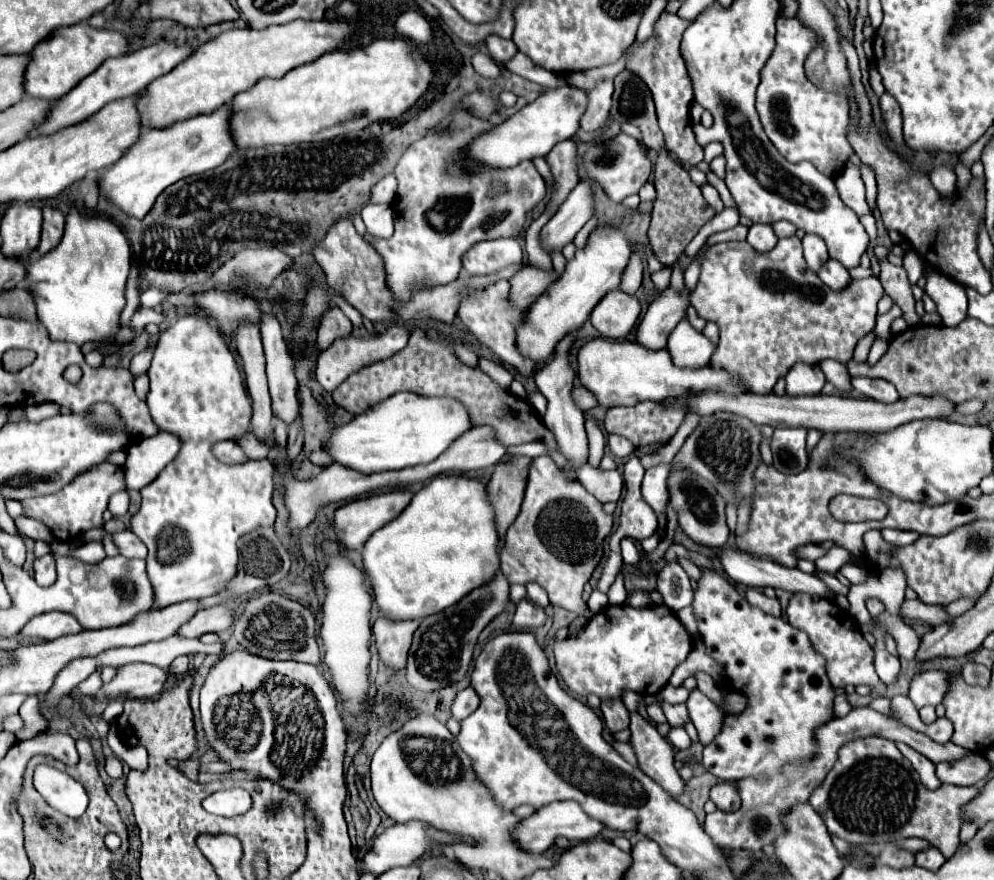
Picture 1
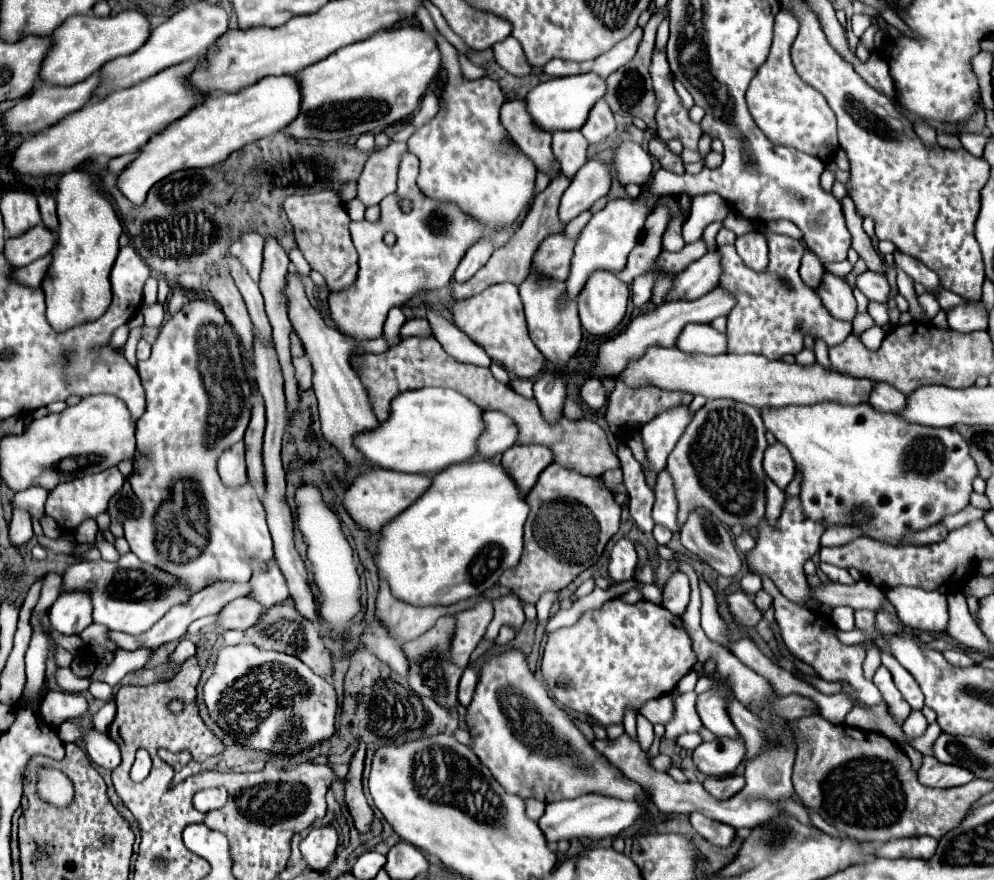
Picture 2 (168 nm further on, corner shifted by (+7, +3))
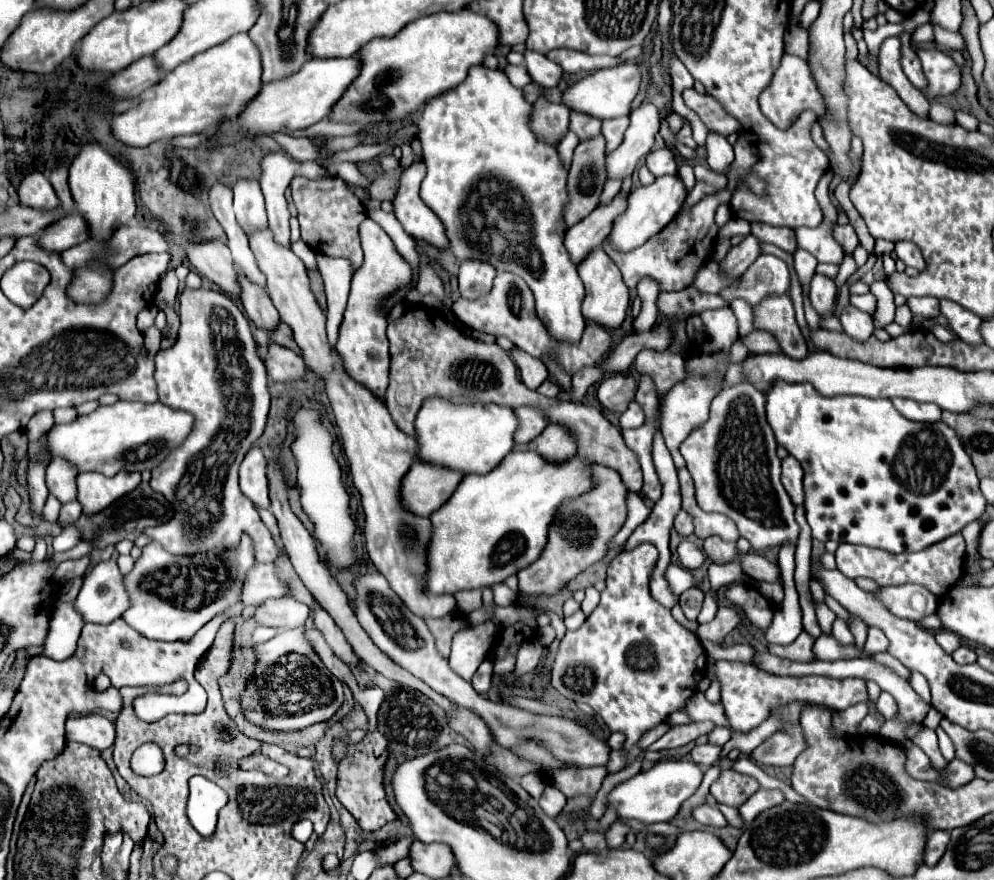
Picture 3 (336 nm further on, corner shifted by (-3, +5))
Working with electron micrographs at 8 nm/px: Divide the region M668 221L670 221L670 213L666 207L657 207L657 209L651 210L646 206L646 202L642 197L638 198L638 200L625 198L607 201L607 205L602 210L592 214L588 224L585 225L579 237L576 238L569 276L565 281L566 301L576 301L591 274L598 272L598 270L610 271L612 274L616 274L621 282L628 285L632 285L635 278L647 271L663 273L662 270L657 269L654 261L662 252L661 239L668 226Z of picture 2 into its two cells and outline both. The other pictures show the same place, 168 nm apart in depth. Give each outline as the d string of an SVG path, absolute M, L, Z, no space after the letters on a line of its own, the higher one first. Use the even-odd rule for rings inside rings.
M640 197L638 200L625 198L607 201L602 210L592 214L588 224L576 238L569 276L565 281L566 301L576 301L593 272L602 270L617 275L619 271L624 270L630 252L642 235L642 228L650 211L644 199Z
M657 207L650 211L642 228L642 235L629 254L627 265L616 275L621 282L632 285L635 278L647 271L663 273L662 270L657 269L654 261L662 252L661 239L668 221L670 221L670 213L666 207Z

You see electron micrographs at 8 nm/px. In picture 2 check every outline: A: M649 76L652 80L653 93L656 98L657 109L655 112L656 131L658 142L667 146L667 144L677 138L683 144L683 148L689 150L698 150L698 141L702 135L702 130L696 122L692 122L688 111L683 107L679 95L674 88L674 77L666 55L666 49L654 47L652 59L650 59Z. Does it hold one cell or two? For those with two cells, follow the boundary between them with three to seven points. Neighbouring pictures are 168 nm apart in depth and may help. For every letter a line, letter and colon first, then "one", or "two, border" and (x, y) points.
A: one

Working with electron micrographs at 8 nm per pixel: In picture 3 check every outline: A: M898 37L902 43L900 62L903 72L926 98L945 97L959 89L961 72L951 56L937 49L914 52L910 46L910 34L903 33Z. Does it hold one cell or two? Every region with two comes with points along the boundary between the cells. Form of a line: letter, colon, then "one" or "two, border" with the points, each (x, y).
A: two, border (916, 52), (927, 81), (926, 88), (922, 91)

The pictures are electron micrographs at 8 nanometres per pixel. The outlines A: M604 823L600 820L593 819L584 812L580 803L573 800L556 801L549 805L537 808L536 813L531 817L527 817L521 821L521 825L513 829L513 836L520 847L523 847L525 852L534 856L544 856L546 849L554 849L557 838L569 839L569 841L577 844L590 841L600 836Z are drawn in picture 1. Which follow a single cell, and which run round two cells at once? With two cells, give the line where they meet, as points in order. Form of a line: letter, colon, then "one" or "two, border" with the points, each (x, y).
A: one

